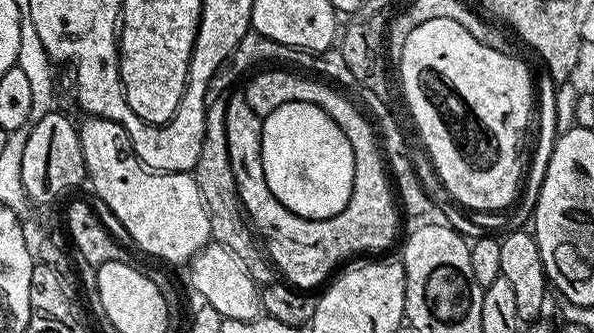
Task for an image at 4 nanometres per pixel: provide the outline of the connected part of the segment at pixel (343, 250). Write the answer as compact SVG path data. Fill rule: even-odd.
M338 90L330 94L328 116L336 120L338 127L348 136L348 144L352 144L354 187L345 208L330 218L330 224L322 224L322 218L318 218L318 224L312 224L304 218L294 222L290 212L286 214L288 208L282 210L284 204L280 204L276 196L246 198L242 203L243 211L250 206L248 210L254 210L253 218L258 218L258 225L253 229L266 241L265 253L273 269L275 266L291 287L302 292L313 291L313 286L321 287L347 260L355 256L370 256L373 250L382 250L392 245L398 234L400 206L396 201L396 190L392 185L392 175L379 135L371 119L365 113L362 115L343 94Z

